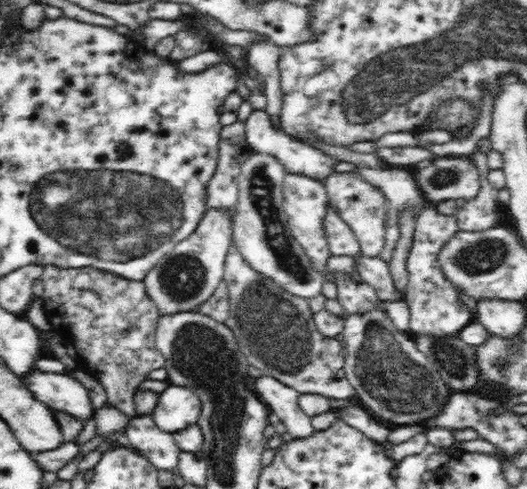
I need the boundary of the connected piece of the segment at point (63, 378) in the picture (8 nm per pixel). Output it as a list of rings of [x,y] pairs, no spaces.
[[[37,366],[22,376],[21,380],[36,400],[44,402],[56,412],[65,412],[75,420],[85,423],[94,417],[95,409],[88,395],[88,390],[70,372],[44,372]]]

